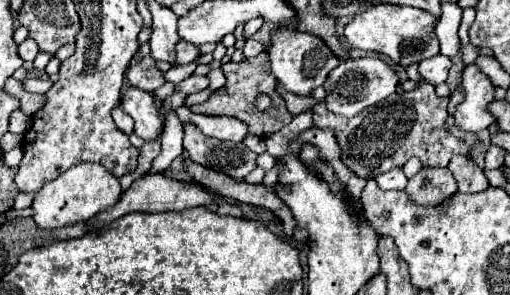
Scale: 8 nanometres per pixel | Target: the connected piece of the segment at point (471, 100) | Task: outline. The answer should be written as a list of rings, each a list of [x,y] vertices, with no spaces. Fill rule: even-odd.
[[[470,64],[462,72],[460,88],[464,92],[464,100],[454,112],[456,126],[464,132],[480,132],[488,128],[494,122],[492,114],[488,112],[488,104],[494,100],[494,86],[490,78]]]

